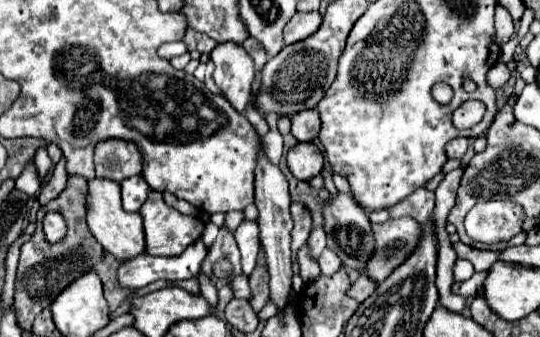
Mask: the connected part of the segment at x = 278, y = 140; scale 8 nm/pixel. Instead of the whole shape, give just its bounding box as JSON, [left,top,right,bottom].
[262,115,284,165]

